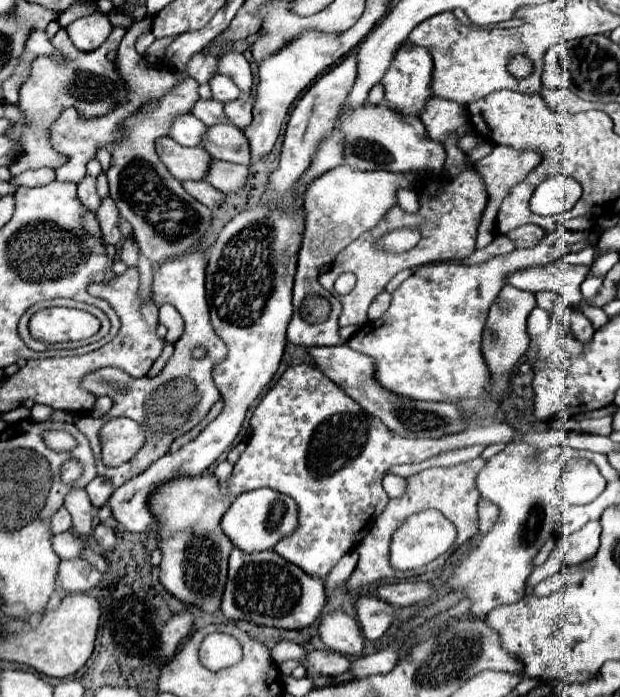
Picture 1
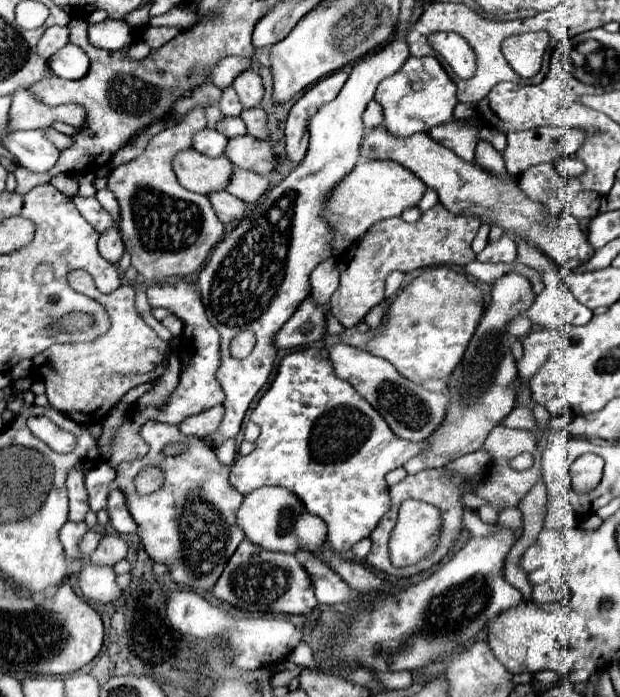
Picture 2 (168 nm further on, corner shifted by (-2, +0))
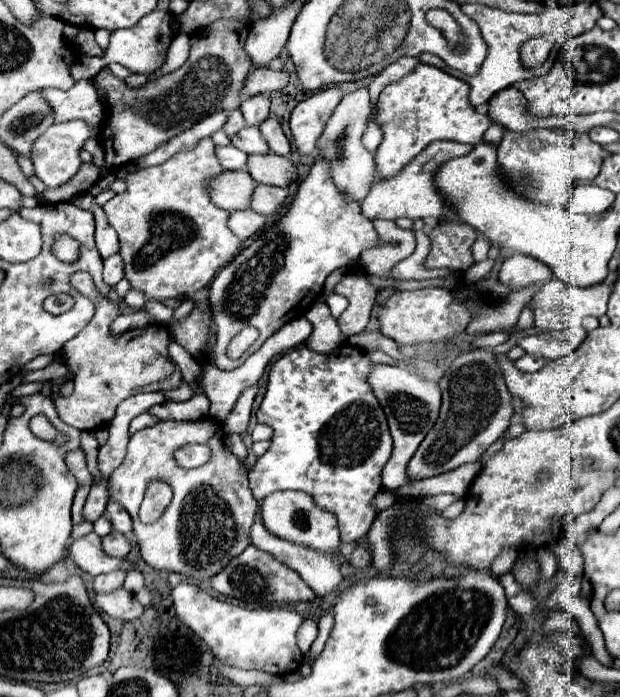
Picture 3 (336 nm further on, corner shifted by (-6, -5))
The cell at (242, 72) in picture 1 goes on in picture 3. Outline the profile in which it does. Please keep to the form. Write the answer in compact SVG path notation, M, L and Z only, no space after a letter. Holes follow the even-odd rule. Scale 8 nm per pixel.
M256 94L248 100L244 100L240 104L240 110L242 110L244 120L246 120L248 126L258 126L260 122L264 122L264 118L268 118L270 98L266 94Z

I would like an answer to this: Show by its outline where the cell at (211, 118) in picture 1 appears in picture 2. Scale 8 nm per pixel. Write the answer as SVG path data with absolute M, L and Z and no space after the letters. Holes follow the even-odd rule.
M224 117L224 119L220 121L220 125L218 125L218 131L224 133L226 137L230 137L230 139L248 133L248 131L246 131L246 125L244 125L244 121L242 121L240 117Z

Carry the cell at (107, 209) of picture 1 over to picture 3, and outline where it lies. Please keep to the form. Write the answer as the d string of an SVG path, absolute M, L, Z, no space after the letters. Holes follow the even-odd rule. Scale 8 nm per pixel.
M112 254L104 260L104 282L112 288L124 278L124 262L120 254Z

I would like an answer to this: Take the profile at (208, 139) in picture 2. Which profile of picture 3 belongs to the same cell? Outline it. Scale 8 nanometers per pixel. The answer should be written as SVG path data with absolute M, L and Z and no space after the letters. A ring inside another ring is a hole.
M218 146L216 158L224 170L244 170L246 168L246 154L236 146Z

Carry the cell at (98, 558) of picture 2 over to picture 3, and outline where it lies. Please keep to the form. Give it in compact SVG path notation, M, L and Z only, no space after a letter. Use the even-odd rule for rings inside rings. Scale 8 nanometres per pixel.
M118 568L118 570L108 572L108 574L100 574L100 576L94 578L94 590L96 590L96 592L116 590L116 588L122 586L124 576L126 576L126 570L124 570L124 568Z

